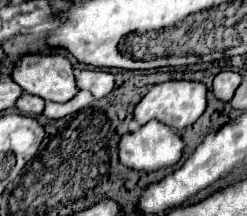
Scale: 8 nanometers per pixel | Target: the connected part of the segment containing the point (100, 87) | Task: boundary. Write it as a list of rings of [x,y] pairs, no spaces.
[[[77,71],[79,89],[87,89],[95,95],[95,99],[103,99],[115,87],[115,75],[109,71]]]

